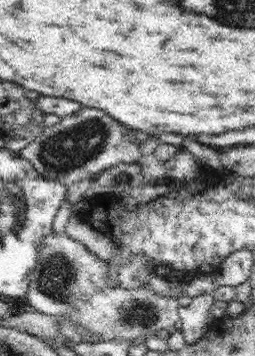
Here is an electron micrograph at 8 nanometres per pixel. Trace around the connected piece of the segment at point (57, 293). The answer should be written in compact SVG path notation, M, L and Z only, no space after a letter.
M65 232L48 233L36 241L36 264L29 274L30 284L26 292L29 304L41 313L59 317L71 313L73 319L78 320L82 326L94 330L102 336L102 340L111 339L136 339L139 336L148 337L156 331L165 330L169 325L180 319L178 312L179 302L171 298L162 298L149 290L149 287L139 290L111 289L104 284L106 270L96 266L96 256L91 256L85 245L71 240Z

